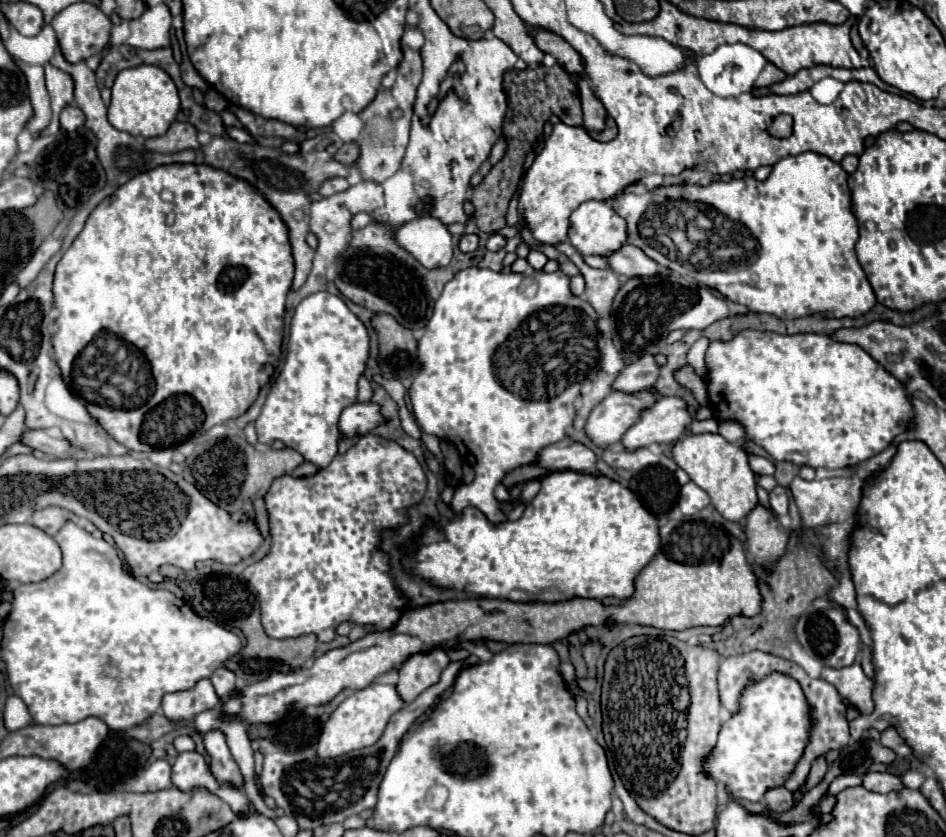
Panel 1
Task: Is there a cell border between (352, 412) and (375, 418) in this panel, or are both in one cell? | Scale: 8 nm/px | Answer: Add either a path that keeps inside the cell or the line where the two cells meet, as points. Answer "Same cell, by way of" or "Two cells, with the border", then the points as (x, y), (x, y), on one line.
Same cell, by way of (359, 408)

